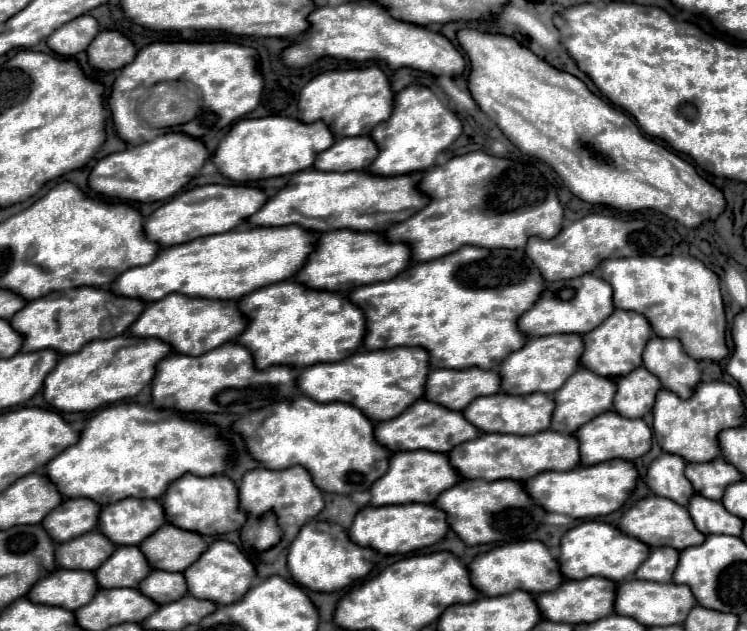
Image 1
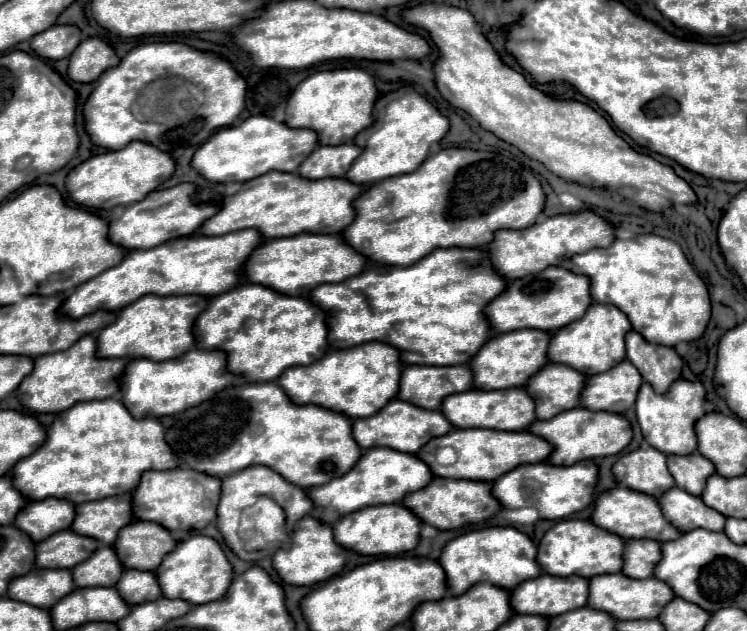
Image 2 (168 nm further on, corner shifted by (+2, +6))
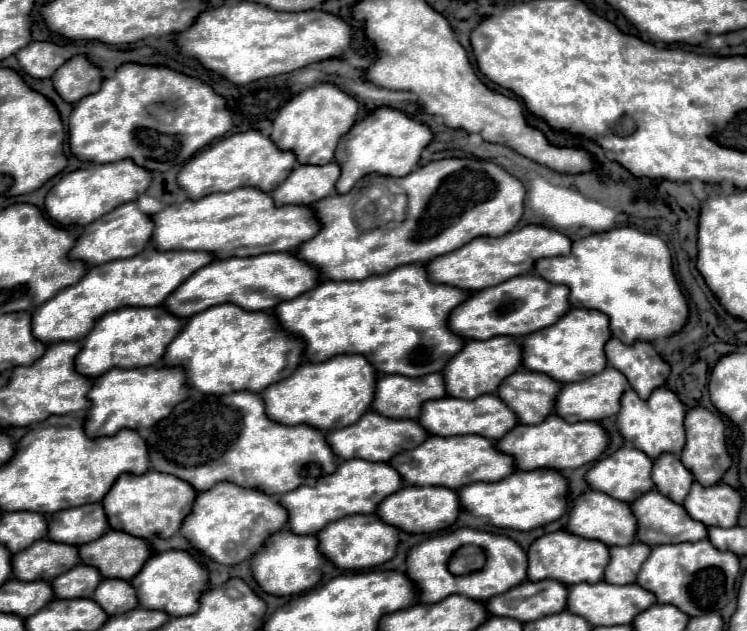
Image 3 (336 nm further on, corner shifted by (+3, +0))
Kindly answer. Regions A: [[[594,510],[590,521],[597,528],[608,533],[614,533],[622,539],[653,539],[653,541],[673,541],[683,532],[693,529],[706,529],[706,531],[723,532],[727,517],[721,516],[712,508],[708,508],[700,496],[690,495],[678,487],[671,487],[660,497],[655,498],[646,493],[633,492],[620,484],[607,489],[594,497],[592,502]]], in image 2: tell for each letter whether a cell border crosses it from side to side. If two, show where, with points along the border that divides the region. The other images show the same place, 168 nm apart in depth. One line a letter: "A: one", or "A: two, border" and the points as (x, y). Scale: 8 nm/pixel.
A: two, border (657, 498), (660, 512), (681, 532)

